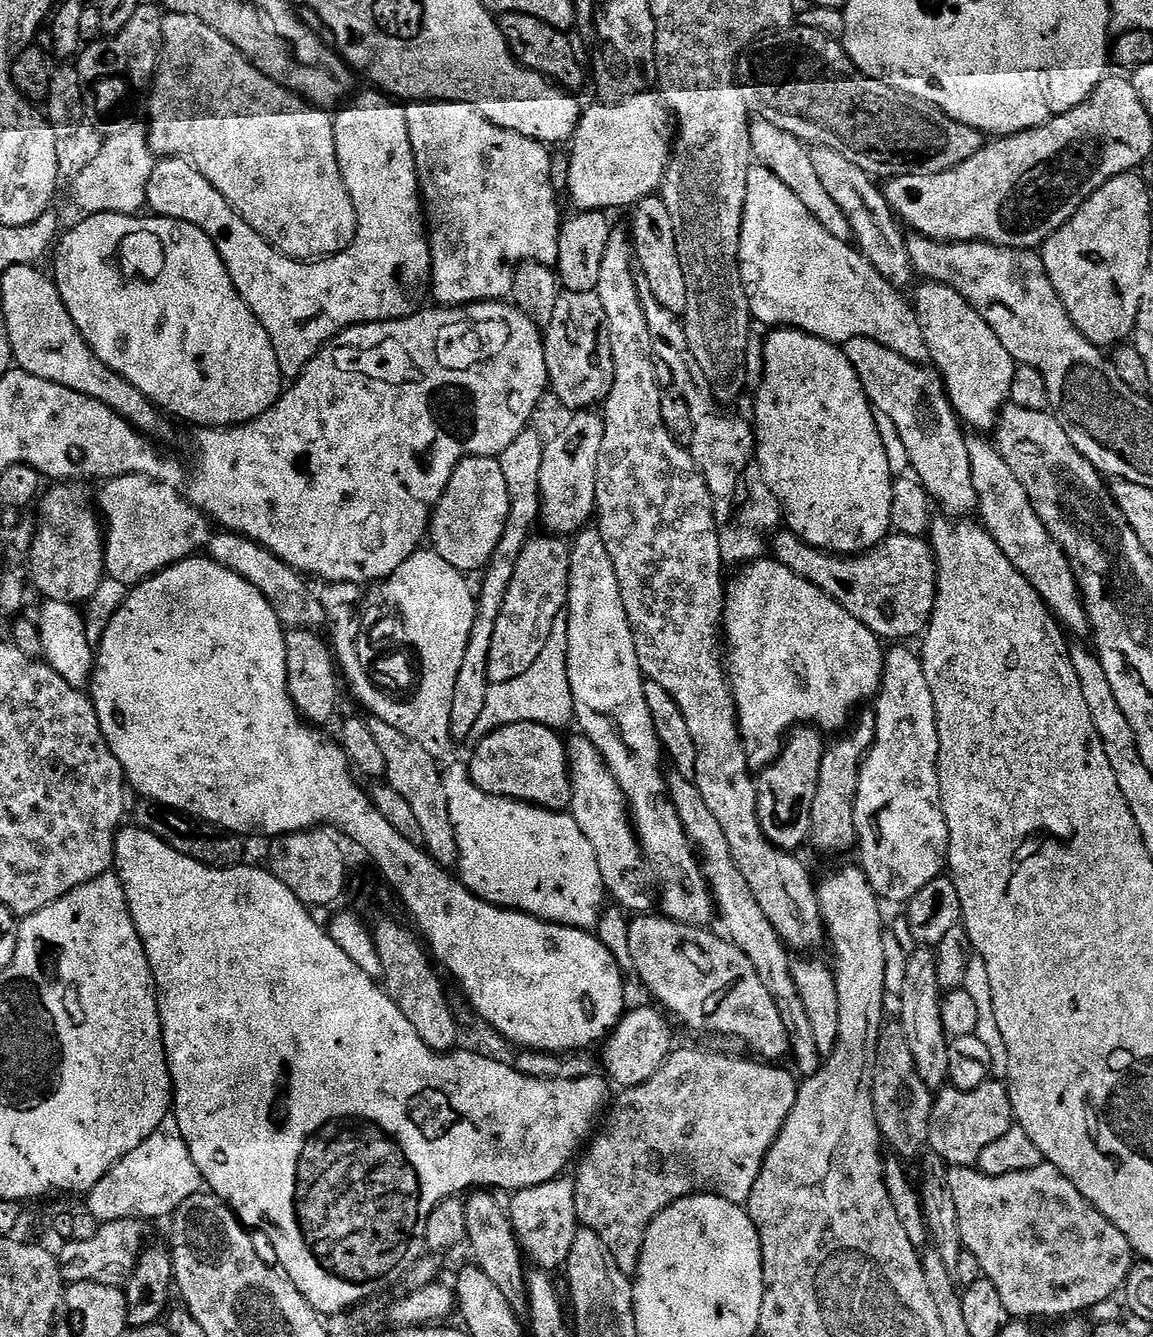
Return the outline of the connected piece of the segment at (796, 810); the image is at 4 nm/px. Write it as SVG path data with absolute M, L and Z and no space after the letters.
M815 727L794 728L785 739L784 748L775 763L763 769L759 775L757 792L760 825L768 840L784 851L796 852L811 839L814 799L826 747L825 739L822 739L823 735Z

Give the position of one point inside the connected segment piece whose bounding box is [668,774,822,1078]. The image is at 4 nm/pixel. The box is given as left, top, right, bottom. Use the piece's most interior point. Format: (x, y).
(748, 928)

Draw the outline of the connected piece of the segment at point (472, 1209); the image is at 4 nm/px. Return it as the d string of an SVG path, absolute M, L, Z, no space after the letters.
M476 1190L466 1200L466 1228L468 1230L467 1243L472 1244L472 1252L476 1255L475 1267L483 1270L487 1276L502 1290L506 1302L514 1306L514 1310L522 1318L528 1315L528 1272L526 1257L516 1241L516 1232L512 1228L512 1219L508 1216L508 1209L502 1203L499 1195L488 1190Z

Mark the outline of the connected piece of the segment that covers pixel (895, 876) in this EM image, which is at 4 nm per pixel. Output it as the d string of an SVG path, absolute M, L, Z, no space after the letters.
M892 646L887 649L884 657L884 683L881 685L878 695L874 700L876 714L876 741L864 758L864 765L860 771L858 784L858 798L856 799L856 839L858 841L858 853L860 852L859 867L864 869L870 886L876 891L881 901L912 900L924 886L934 879L942 876L948 863L948 823L940 797L940 779L938 778L938 762L940 761L940 739L938 738L938 722L936 721L936 707L934 706L934 694L930 682L926 682L924 673L924 661L908 649L908 646Z

